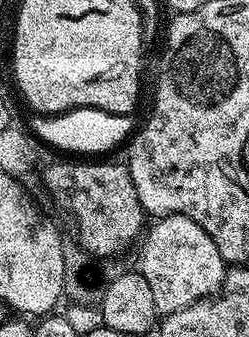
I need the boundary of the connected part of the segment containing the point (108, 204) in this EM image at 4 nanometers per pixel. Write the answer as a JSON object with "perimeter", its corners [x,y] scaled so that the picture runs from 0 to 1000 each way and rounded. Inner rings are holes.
{"perimeter":[[[265,469],[253,487],[201,487],[173,516],[169,534],[201,567],[201,582],[297,650],[297,677],[313,685],[309,733],[345,751],[349,763],[474,760],[522,736],[538,709],[550,715],[574,697],[578,668],[594,644],[562,611],[562,588],[546,588],[546,552],[530,552],[522,507],[502,484],[454,487],[442,469],[378,469],[365,487],[293,487],[293,472]]]}

